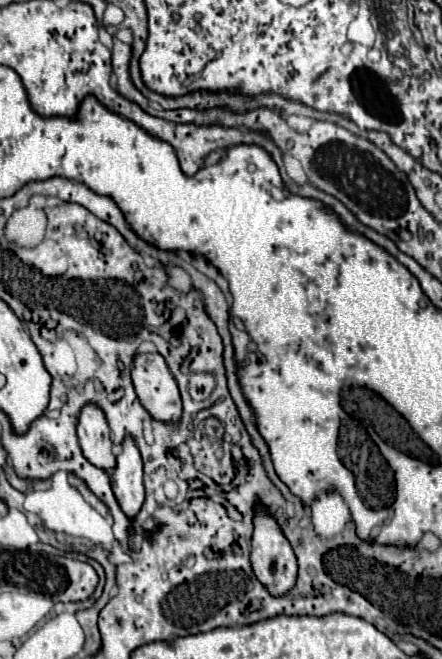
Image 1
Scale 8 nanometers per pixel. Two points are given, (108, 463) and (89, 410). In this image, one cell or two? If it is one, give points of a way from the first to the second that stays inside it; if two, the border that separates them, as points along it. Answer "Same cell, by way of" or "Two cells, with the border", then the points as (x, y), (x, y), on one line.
Same cell, by way of (92, 437)

